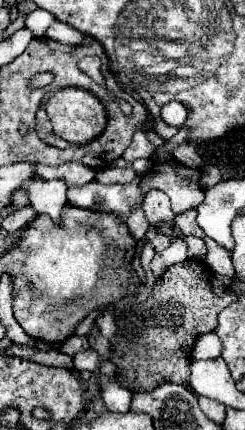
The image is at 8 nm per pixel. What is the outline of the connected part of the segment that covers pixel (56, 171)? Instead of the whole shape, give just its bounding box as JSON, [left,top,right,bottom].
[34,164,94,186]

